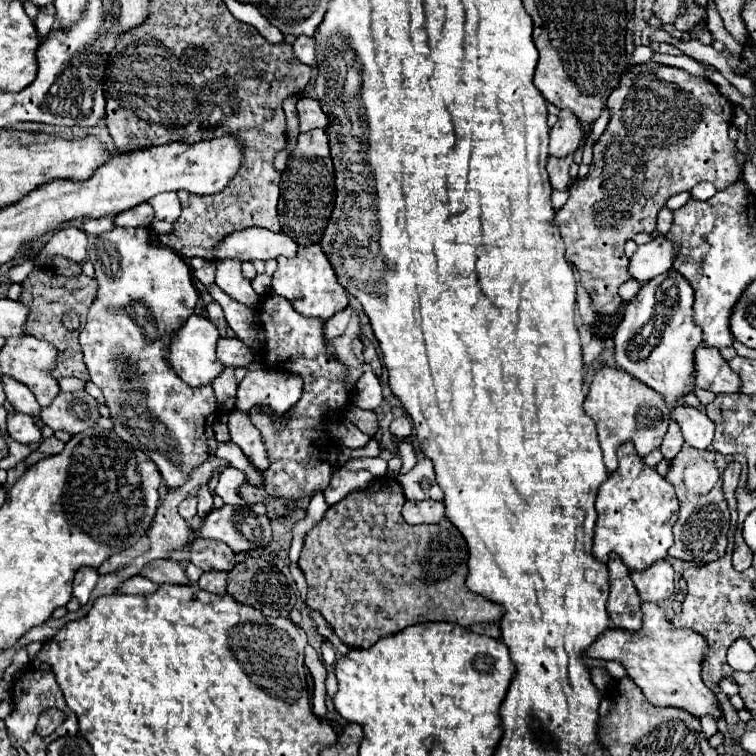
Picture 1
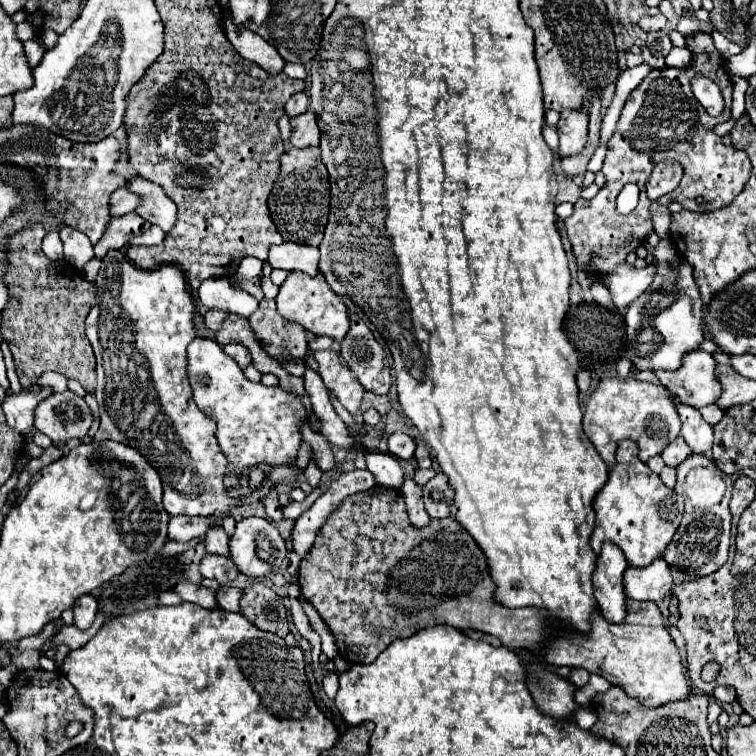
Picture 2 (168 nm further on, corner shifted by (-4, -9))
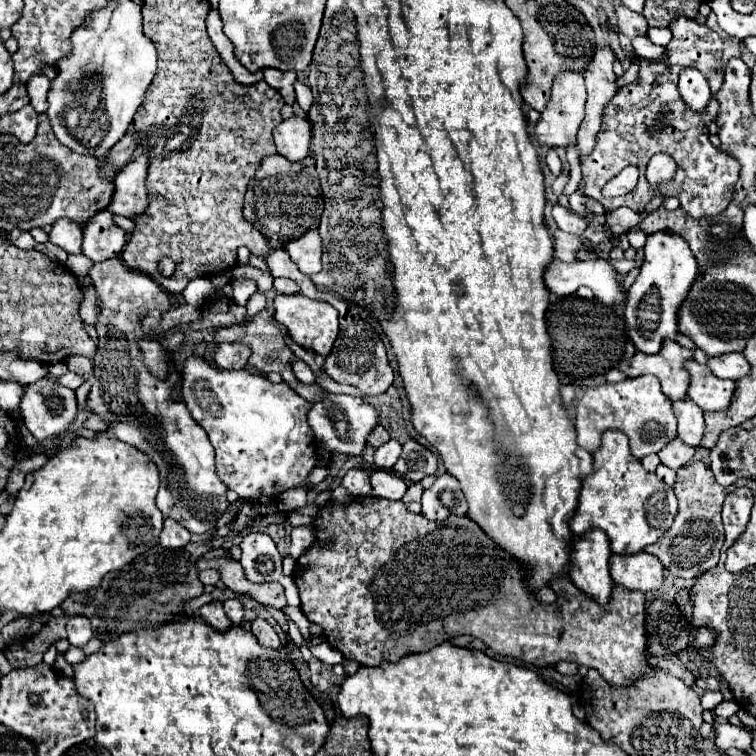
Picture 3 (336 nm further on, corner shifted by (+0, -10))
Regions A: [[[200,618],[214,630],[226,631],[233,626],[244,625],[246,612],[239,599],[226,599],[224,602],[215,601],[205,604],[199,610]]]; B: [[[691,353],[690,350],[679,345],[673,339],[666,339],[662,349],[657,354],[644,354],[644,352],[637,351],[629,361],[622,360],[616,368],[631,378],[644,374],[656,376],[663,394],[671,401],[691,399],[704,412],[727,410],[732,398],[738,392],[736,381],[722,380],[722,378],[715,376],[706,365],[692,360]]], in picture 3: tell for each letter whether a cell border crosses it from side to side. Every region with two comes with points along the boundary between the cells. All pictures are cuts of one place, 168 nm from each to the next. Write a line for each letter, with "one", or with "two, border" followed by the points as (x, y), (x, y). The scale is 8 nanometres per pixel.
A: two, border (222, 602), (224, 613), (234, 625)
B: two, border (691, 359), (683, 364), (689, 374), (686, 389), (688, 398)

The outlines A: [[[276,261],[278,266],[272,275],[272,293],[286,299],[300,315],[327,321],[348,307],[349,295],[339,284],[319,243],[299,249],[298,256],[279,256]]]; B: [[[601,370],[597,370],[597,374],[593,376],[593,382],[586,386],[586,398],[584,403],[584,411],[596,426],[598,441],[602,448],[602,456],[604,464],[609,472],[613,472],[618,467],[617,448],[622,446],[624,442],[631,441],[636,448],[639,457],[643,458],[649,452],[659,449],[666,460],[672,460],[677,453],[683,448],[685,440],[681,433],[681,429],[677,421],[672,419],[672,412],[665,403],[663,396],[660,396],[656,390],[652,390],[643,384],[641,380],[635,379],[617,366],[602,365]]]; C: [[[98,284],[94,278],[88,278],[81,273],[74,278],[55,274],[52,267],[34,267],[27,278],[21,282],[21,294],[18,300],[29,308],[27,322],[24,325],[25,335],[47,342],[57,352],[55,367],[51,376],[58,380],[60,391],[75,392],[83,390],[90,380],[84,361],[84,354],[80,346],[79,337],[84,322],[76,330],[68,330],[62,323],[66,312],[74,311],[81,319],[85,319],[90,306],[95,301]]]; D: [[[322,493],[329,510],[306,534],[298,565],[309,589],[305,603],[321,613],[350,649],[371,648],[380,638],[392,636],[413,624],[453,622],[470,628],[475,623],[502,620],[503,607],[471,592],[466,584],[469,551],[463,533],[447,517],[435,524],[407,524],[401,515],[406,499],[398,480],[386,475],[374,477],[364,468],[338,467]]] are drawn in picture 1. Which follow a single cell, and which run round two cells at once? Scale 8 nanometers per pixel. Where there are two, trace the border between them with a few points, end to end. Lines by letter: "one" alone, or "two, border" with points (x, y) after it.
A: one
B: two, border (672, 419), (668, 424), (659, 448)
C: two, border (58, 380), (64, 376), (74, 376), (84, 381)
D: two, border (374, 477), (367, 485), (356, 487), (329, 506)

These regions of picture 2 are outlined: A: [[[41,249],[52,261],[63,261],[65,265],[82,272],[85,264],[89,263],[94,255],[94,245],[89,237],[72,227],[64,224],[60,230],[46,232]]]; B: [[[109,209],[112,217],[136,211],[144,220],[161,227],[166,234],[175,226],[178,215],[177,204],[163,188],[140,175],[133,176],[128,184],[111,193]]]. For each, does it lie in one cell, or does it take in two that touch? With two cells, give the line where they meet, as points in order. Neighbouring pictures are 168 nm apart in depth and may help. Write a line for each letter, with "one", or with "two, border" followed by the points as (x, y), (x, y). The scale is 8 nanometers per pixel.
A: two, border (58, 230), (62, 245), (64, 259)
B: two, border (128, 184), (128, 187), (140, 197), (135, 210)

